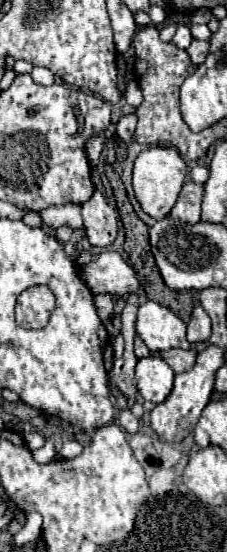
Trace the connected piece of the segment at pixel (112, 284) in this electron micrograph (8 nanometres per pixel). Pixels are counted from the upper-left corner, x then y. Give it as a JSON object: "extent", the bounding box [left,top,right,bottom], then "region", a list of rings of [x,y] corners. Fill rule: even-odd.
{"extent":[84,251,140,299],"region":[[[104,251],[98,259],[84,267],[86,285],[94,295],[112,295],[128,299],[134,293],[140,293],[140,281],[134,269],[122,259],[116,251]]]}

